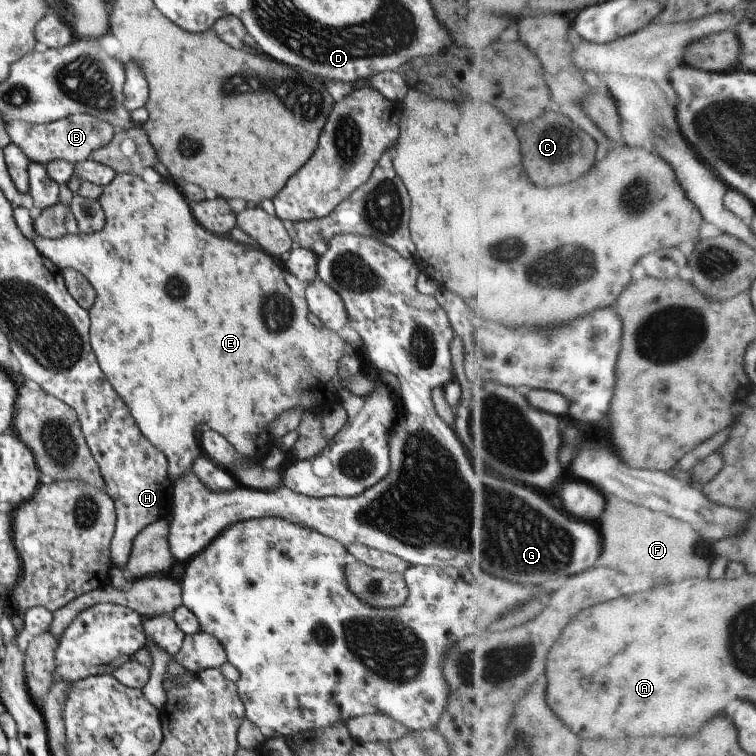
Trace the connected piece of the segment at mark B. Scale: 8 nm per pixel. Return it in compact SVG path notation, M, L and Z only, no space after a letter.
M78 113L49 123L27 123L23 120L10 120L7 121L6 126L11 142L21 148L30 162L42 163L44 166L56 159L64 159L72 164L86 161L93 151L106 146L115 135L109 122L86 113Z

